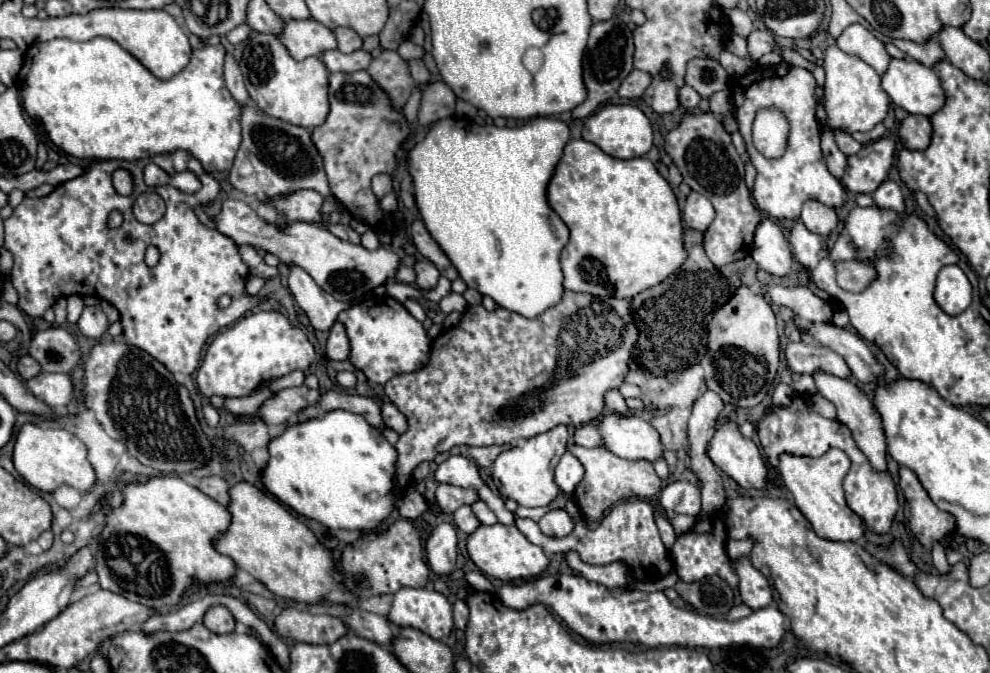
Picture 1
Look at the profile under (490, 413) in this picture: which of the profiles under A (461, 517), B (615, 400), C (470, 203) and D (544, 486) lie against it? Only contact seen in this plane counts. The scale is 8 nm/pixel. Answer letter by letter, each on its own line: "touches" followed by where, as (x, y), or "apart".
A: apart
B: touches (603, 397)
C: touches (533, 317)
D: touches (544, 432)

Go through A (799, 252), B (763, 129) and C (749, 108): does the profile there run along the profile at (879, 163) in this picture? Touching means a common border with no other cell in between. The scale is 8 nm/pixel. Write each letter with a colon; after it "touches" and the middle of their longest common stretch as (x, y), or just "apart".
A: apart
B: apart
C: touches (842, 184)

